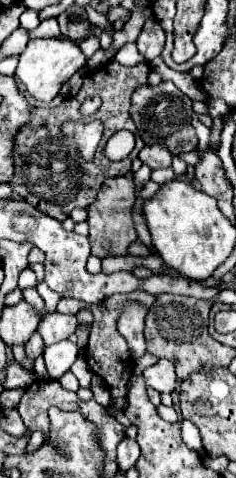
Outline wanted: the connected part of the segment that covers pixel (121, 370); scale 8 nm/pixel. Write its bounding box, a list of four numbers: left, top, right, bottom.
[57,291,157,411]

